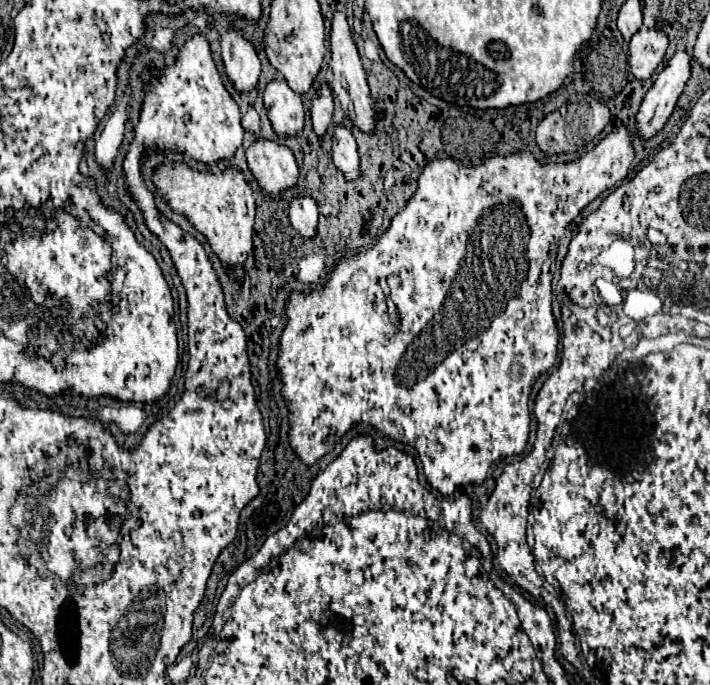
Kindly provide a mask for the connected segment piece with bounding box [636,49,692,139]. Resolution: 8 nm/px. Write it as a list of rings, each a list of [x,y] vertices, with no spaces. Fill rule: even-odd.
[[[678,49],[666,67],[658,73],[636,115],[636,123],[644,139],[650,139],[664,127],[690,79],[690,71],[692,57],[684,49]]]

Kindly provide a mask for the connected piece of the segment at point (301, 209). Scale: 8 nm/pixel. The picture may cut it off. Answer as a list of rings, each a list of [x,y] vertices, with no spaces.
[[[300,195],[290,201],[288,217],[292,227],[302,237],[314,237],[316,235],[316,223],[318,223],[318,207],[316,201],[310,195]]]

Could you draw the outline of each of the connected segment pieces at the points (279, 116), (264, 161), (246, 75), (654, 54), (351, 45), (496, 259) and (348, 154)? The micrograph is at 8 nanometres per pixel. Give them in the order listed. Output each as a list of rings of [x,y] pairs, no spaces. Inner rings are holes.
[[[272,79],[264,89],[264,107],[278,137],[294,135],[304,127],[302,97],[290,89],[286,79]]]
[[[256,139],[246,149],[246,159],[260,187],[272,197],[280,195],[284,189],[296,185],[298,181],[294,153],[278,139]]]
[[[230,27],[220,35],[222,61],[226,75],[238,91],[250,91],[256,87],[260,77],[260,59],[254,45],[244,39],[240,29]]]
[[[642,27],[630,39],[630,53],[628,63],[632,73],[638,79],[648,79],[664,59],[668,49],[668,35],[662,29],[648,29]]]
[[[336,11],[334,17],[332,17],[330,51],[332,51],[330,69],[332,69],[332,73],[334,73],[334,79],[332,79],[330,87],[332,87],[334,95],[340,99],[342,109],[346,111],[346,115],[350,117],[350,121],[352,121],[358,129],[370,133],[370,131],[374,129],[376,113],[374,113],[374,107],[372,107],[372,101],[370,101],[370,89],[368,89],[368,83],[366,83],[366,73],[364,73],[364,67],[362,67],[358,49],[356,49],[356,43],[354,43],[354,39],[352,39],[352,27],[348,25],[346,13],[342,13],[342,11]]]
[[[626,125],[616,127],[610,135],[606,135],[600,143],[594,145],[592,151],[584,153],[582,157],[566,163],[540,163],[532,151],[524,149],[510,155],[496,155],[490,157],[482,165],[464,167],[454,163],[452,159],[440,159],[428,163],[418,177],[418,189],[408,199],[408,203],[394,215],[390,221],[390,227],[378,237],[374,247],[363,253],[356,253],[352,257],[342,257],[336,261],[332,271],[328,273],[328,281],[324,287],[314,289],[310,293],[302,291],[290,291],[284,301],[284,313],[286,313],[286,325],[280,335],[280,355],[276,361],[280,381],[282,381],[282,397],[288,407],[288,441],[294,453],[300,457],[304,465],[314,465],[318,459],[322,459],[326,453],[334,449],[334,445],[356,425],[366,423],[372,425],[382,437],[388,437],[392,441],[410,445],[418,451],[426,481],[432,489],[440,491],[442,495],[452,495],[458,487],[476,483],[482,485],[488,479],[490,465],[500,463],[506,457],[518,455],[524,451],[528,435],[530,435],[530,391],[536,379],[546,373],[554,361],[556,361],[556,347],[558,347],[558,327],[556,319],[552,315],[552,271],[558,251],[558,241],[564,235],[564,227],[590,203],[594,201],[602,191],[616,185],[618,181],[626,179],[628,169],[634,161],[634,145],[632,135]],[[379,271],[386,277],[388,285],[388,299],[394,303],[394,319],[396,325],[390,321],[388,307],[386,307],[386,295],[380,287],[380,275],[370,273]]]
[[[344,125],[332,127],[332,159],[334,165],[346,175],[346,179],[356,179],[360,175],[360,159],[354,135]]]

